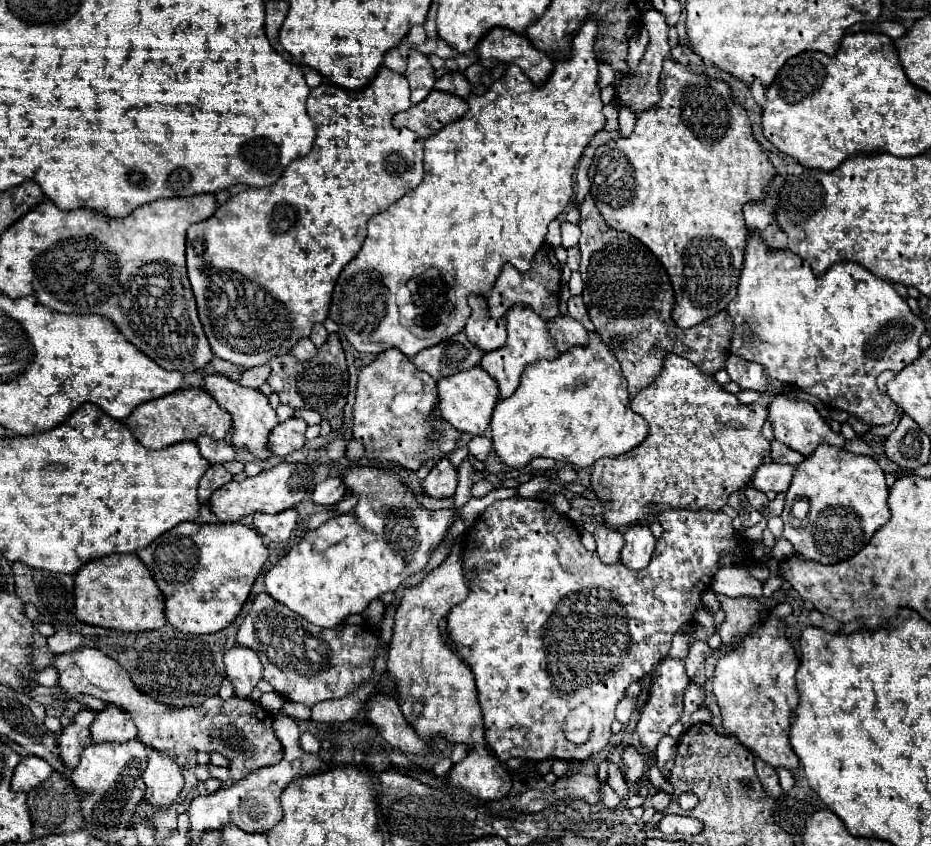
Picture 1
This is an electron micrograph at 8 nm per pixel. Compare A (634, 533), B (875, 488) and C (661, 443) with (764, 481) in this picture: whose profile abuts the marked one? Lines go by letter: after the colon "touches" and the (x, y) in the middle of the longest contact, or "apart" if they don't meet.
A: apart
B: touches (792, 478)
C: touches (754, 473)

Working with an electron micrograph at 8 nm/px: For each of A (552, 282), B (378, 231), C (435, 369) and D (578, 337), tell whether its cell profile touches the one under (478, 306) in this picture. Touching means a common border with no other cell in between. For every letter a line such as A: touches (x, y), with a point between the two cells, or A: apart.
A: touches (488, 313)
B: touches (469, 307)
C: touches (471, 343)
D: apart

